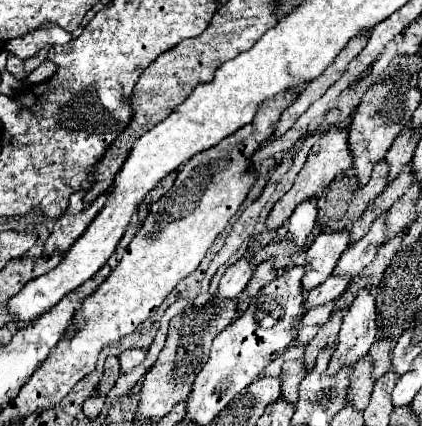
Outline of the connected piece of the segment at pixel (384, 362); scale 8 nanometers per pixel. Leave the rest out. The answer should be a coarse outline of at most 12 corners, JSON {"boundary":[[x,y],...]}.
{"boundary":[[393,339],[373,343],[371,379],[379,379],[391,369]]}

